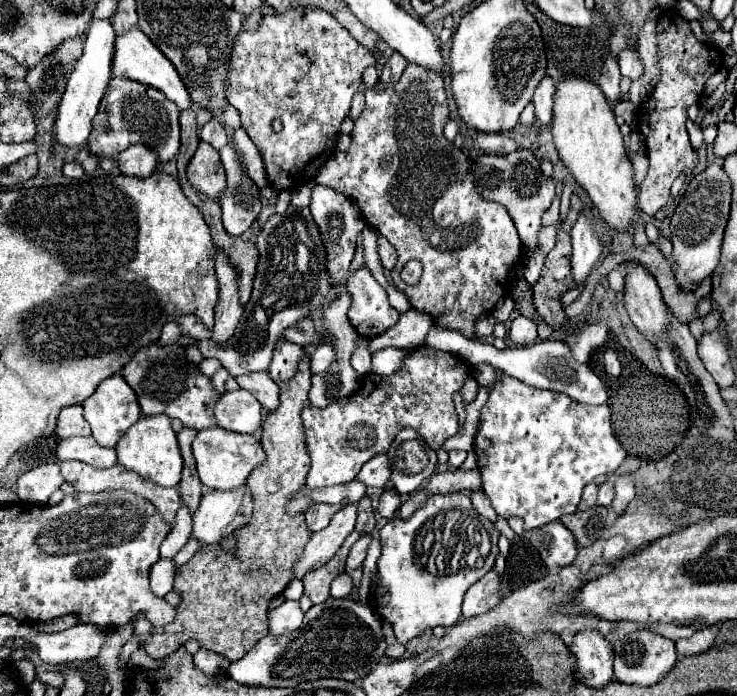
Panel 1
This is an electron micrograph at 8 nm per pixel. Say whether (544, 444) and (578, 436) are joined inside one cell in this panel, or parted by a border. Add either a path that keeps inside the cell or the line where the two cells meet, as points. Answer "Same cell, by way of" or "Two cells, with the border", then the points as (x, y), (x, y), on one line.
Same cell, by way of (555, 424)

